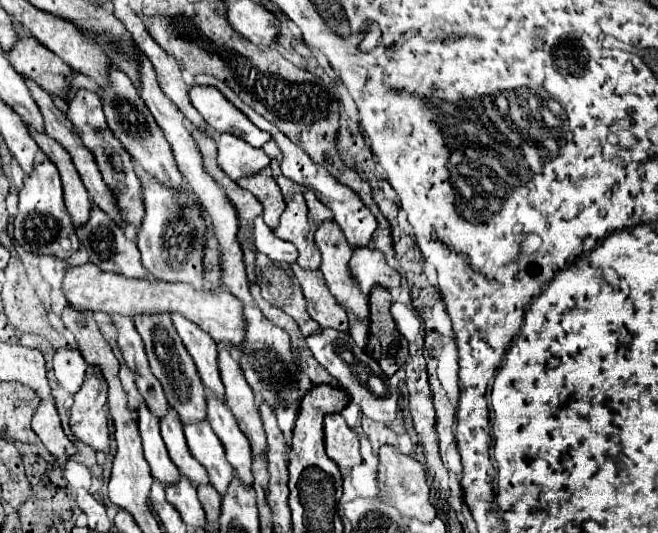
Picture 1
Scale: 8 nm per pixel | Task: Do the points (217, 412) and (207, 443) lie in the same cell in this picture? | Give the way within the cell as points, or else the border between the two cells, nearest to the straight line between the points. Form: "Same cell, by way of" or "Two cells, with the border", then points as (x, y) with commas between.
Two cells, with the border (207, 419), (211, 428), (215, 431), (216, 437), (221, 441), (225, 456), (232, 469), (234, 469), (236, 477)

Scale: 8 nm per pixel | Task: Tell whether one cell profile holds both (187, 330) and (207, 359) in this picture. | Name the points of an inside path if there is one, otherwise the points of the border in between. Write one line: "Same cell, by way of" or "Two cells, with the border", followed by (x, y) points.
Same cell, by way of (190, 340)

